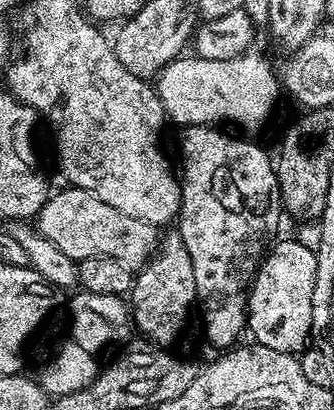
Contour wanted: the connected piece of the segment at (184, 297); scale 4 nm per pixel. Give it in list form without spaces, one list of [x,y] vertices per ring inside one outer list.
[[[176,232],[162,233],[152,258],[136,271],[131,291],[133,324],[146,334],[150,343],[166,348],[176,347],[176,342],[185,334],[189,317],[194,317],[197,306],[195,268],[191,264],[191,252]]]

